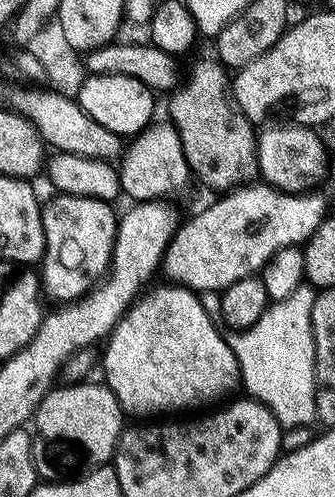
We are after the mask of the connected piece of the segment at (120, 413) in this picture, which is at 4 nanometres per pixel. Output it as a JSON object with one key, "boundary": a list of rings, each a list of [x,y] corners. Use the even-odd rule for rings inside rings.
{"boundary":[[[72,382],[68,388],[53,387],[36,407],[34,436],[50,447],[56,448],[60,456],[69,456],[76,464],[104,466],[115,457],[120,433],[126,427],[126,413],[116,395],[108,389],[107,383],[88,384]]]}

